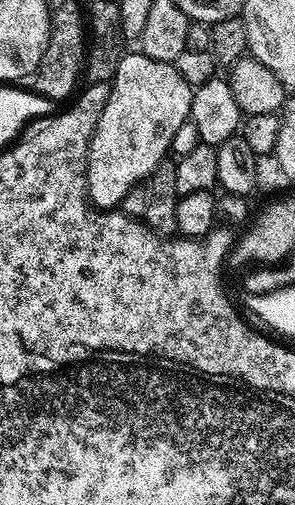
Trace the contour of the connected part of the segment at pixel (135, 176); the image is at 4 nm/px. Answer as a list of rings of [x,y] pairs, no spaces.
[[[141,53],[123,54],[113,68],[114,79],[109,80],[108,101],[96,121],[96,129],[90,135],[90,148],[86,154],[86,193],[89,202],[98,209],[114,209],[133,187],[145,184],[150,174],[167,158],[170,146],[178,130],[187,126],[194,88],[180,77],[173,63],[156,61]]]

